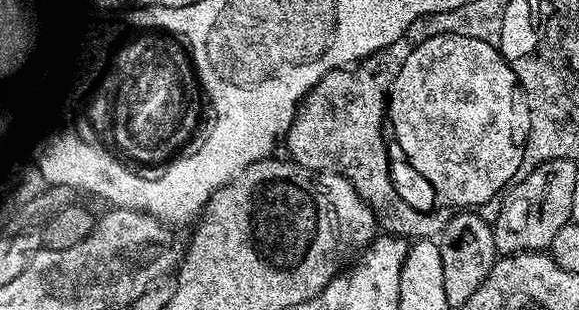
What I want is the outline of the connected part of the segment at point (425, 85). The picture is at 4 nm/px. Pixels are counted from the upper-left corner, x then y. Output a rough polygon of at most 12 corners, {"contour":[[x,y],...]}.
{"contour":[[434,35],[387,120],[456,207],[525,168],[532,109],[482,39]]}

